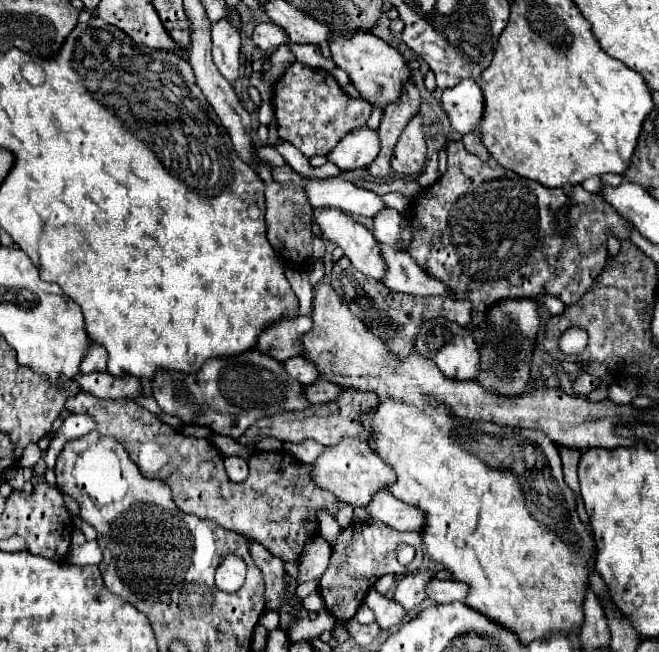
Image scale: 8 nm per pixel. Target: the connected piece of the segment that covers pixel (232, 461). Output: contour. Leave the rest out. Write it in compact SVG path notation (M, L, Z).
M225 457L225 471L233 483L243 483L249 475L247 461L243 457Z

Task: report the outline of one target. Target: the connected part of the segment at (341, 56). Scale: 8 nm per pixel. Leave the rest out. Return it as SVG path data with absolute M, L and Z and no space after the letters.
M355 33L355 35L333 35L331 39L331 53L337 67L341 67L349 77L355 89L361 93L365 101L369 101L373 107L385 109L389 103L397 103L401 97L401 87L411 79L413 69L407 65L403 55L387 45L383 39L379 39L373 33Z

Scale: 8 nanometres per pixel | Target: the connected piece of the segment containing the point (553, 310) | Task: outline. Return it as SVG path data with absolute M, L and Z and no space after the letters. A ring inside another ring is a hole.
M539 295L535 301L539 307L545 307L551 315L561 315L565 309L565 305L557 297L551 297L551 295Z

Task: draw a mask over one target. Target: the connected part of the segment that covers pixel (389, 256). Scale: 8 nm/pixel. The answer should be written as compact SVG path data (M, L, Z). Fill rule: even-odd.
M381 245L381 255L387 263L387 275L383 283L391 291L419 297L449 297L449 287L445 287L445 283L429 279L429 275L425 275L425 271L417 267L415 259L405 251L395 251L393 247Z

